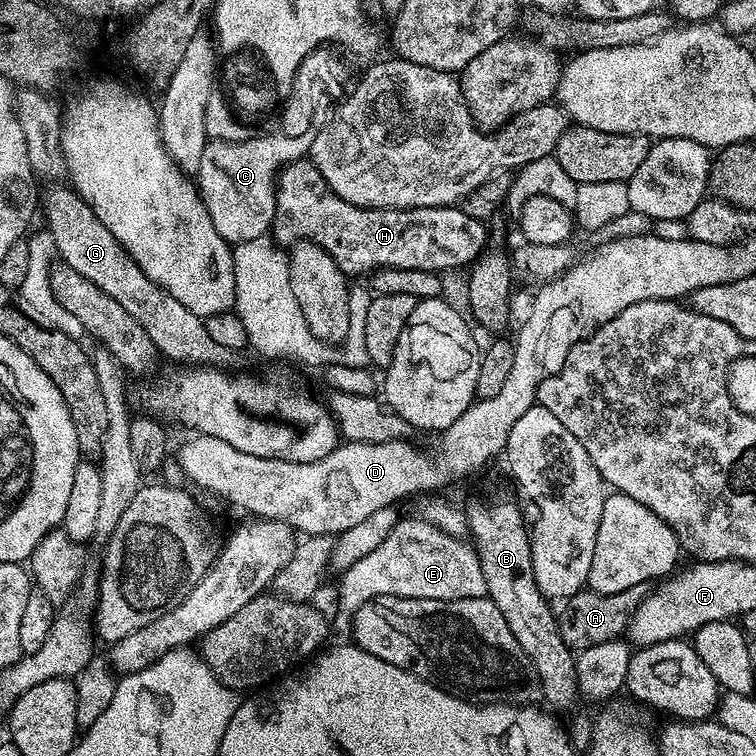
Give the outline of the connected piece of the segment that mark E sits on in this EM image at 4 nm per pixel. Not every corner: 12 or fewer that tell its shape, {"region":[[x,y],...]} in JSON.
{"region":[[399,519],[341,573],[335,631],[375,596],[487,595],[475,549]]}

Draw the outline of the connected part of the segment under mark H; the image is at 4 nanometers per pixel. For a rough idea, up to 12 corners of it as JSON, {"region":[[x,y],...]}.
{"region":[[295,160],[270,236],[355,278],[467,269],[489,243],[463,207],[359,208]]}

